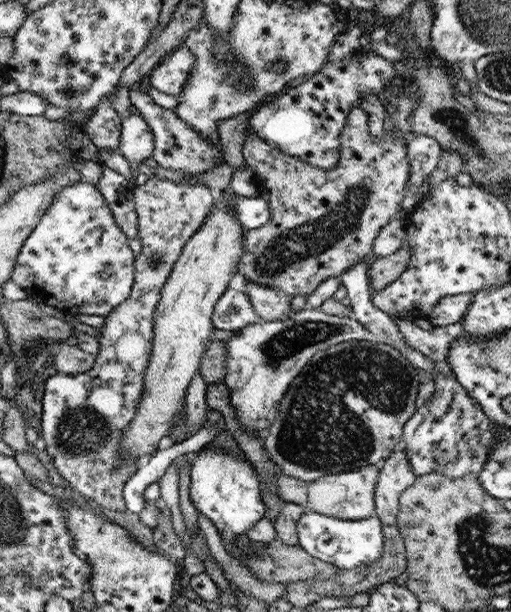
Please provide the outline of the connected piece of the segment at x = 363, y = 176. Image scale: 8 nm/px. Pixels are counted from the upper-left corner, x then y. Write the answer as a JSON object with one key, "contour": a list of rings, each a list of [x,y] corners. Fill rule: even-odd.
{"contour":[[[359,106],[353,107],[347,115],[347,123],[339,141],[341,142],[341,157],[337,167],[325,171],[305,163],[295,155],[287,155],[277,147],[265,143],[257,135],[247,135],[243,144],[243,159],[256,175],[260,186],[261,198],[266,198],[271,207],[271,217],[257,230],[246,230],[243,240],[243,256],[237,264],[239,275],[263,287],[275,287],[285,291],[286,295],[309,295],[326,279],[340,277],[355,263],[367,257],[373,251],[373,241],[379,231],[396,220],[397,213],[403,210],[405,187],[409,183],[409,156],[407,156],[408,140],[401,138],[397,130],[390,124],[381,137],[369,132],[369,114]]]}

